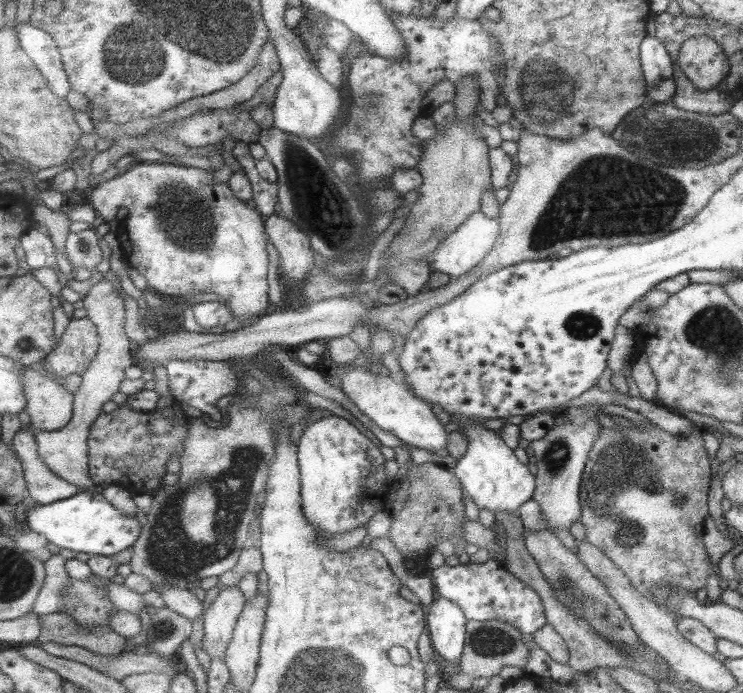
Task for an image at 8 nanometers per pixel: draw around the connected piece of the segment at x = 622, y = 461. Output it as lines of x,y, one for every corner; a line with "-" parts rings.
631,419
628,420
631,422
632,428
623,425
620,422
615,423
619,424
620,430
612,430
609,427
602,427
600,430
600,436
596,436
596,440
594,440
594,446
590,450
590,454
588,460
585,464
585,469
582,475
582,488
580,488
580,502
582,503
582,516
581,522
585,526
585,530
587,532
587,541
594,546
597,546
612,562
622,570
623,574
626,575
626,578
630,580
630,584
636,588
638,592
641,592
644,596
653,600
653,596
651,596
651,590
654,588
658,588
658,586
666,586
666,585
676,585
680,588
684,588
684,590
689,591
698,591
704,587
706,587
706,583
708,583
708,579
710,579
710,573
713,572
711,567
713,564
710,562
710,557
708,557
708,552
706,551
706,547
704,547
704,541
702,541
702,537
704,536
704,518
708,516
708,491
710,490
710,460
708,459
707,450
704,447
704,440
703,440
703,430
698,427
696,430
692,430
692,434
682,434
682,436
676,436
676,434
670,434
670,432
666,433
660,428
657,424
654,424
652,421
648,421
646,423
640,421
632,421

